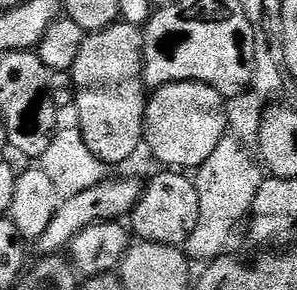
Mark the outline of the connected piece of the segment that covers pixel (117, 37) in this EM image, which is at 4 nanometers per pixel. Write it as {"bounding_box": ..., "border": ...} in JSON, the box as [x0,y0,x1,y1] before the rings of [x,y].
{"bounding_box":[71,21,147,162],"border":[[[116,21],[112,26],[102,30],[92,31],[83,40],[83,48],[75,60],[71,71],[73,89],[75,91],[75,111],[77,110],[76,125],[80,127],[82,138],[87,148],[101,162],[125,162],[143,146],[145,128],[145,104],[147,87],[141,80],[141,49],[143,48],[143,30],[140,26],[132,26],[123,21]]]}

